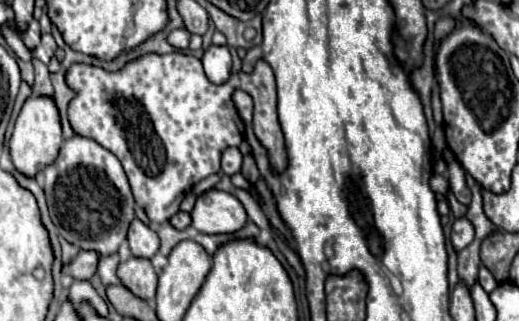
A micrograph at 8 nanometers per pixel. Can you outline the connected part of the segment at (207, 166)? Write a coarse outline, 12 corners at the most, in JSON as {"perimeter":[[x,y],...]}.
{"perimeter":[[184,52],[72,64],[74,132],[164,222],[242,144],[232,92],[286,168],[274,72],[212,84]]}

